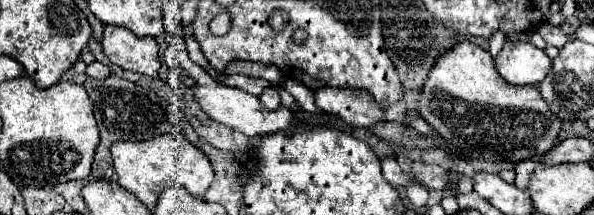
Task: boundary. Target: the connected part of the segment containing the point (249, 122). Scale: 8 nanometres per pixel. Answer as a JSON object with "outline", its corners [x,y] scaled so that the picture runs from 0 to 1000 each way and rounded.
{"outline":[[[315,233],[310,279],[313,279],[313,312],[310,321],[316,330],[320,358],[330,367],[330,405],[323,414],[330,470],[367,572],[377,572],[377,581],[384,581],[391,600],[401,600],[401,609],[407,609],[418,637],[444,637],[444,628],[458,628],[458,619],[468,619],[468,609],[478,609],[478,600],[488,591],[492,544],[495,544],[492,516],[485,516],[478,498],[471,498],[468,516],[451,516],[438,479],[438,460],[431,442],[414,433],[407,414],[394,414],[394,405],[380,405],[380,395],[367,386],[354,340],[347,340],[337,302],[330,302],[330,293],[320,279]]]}

